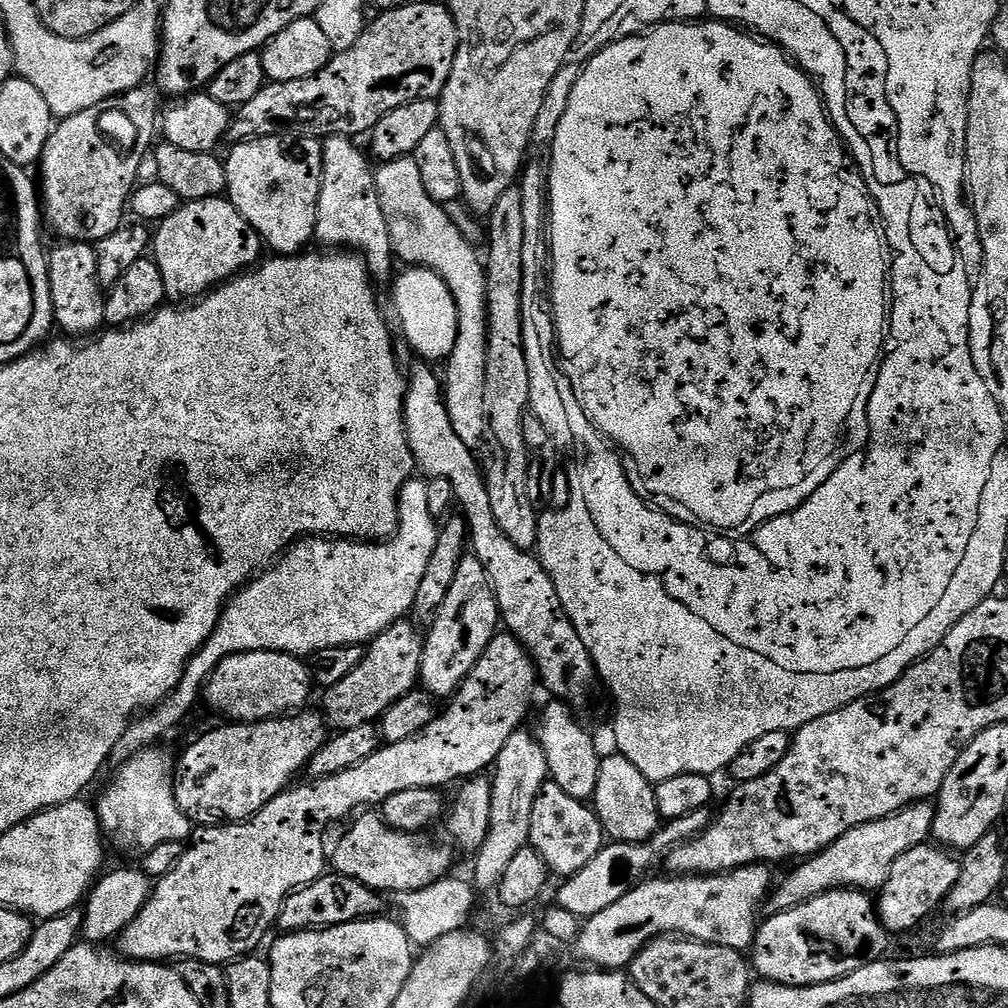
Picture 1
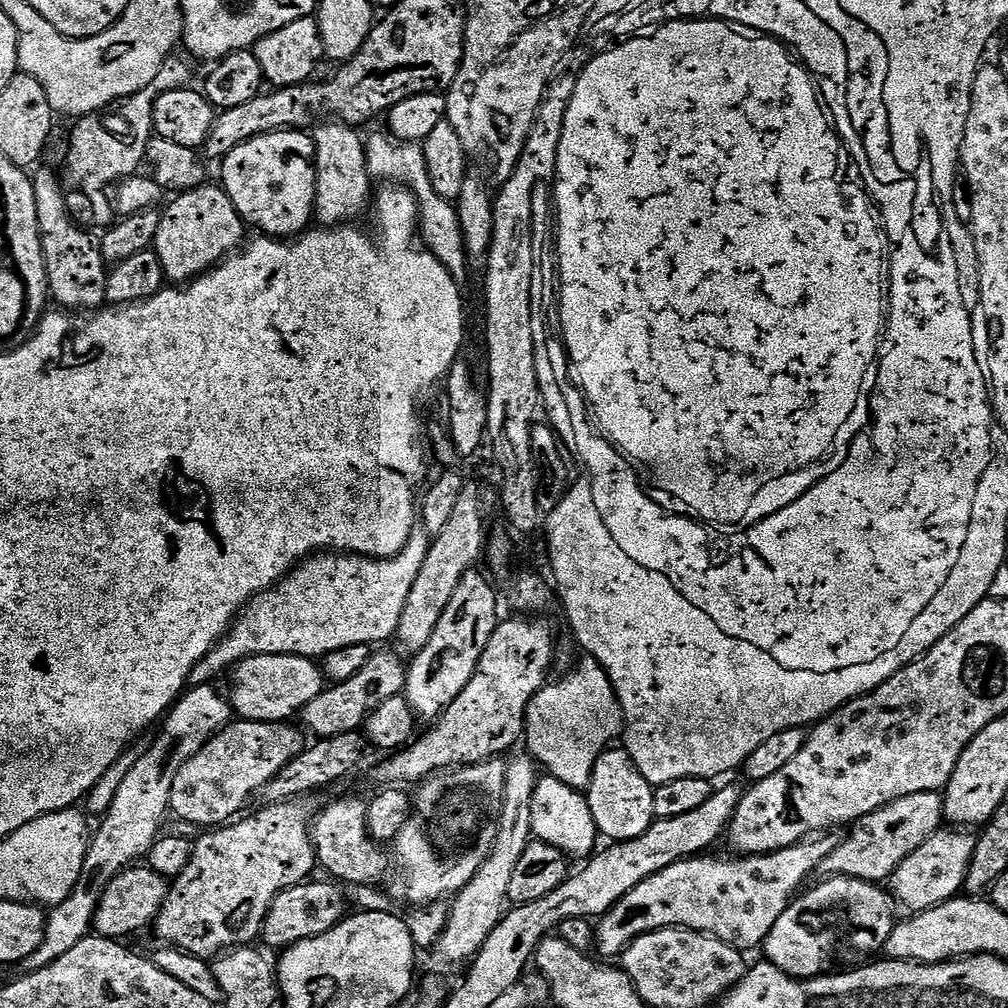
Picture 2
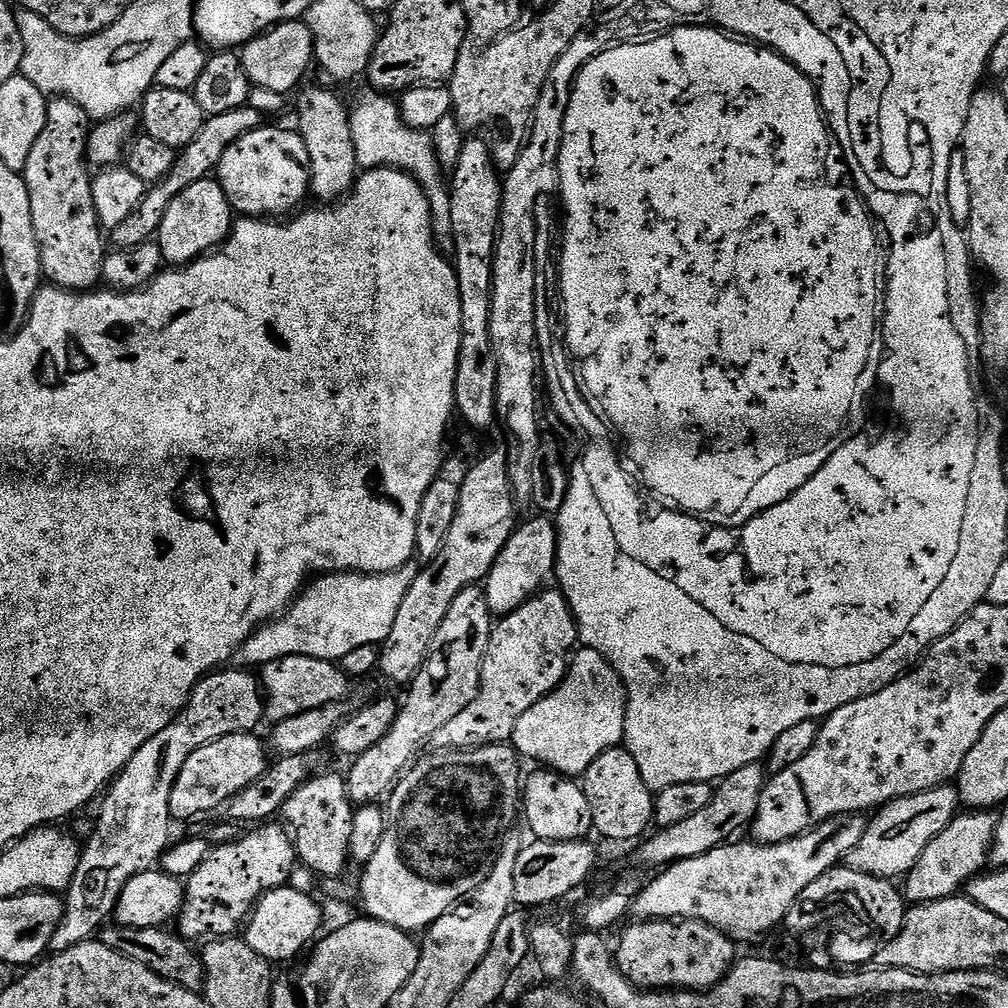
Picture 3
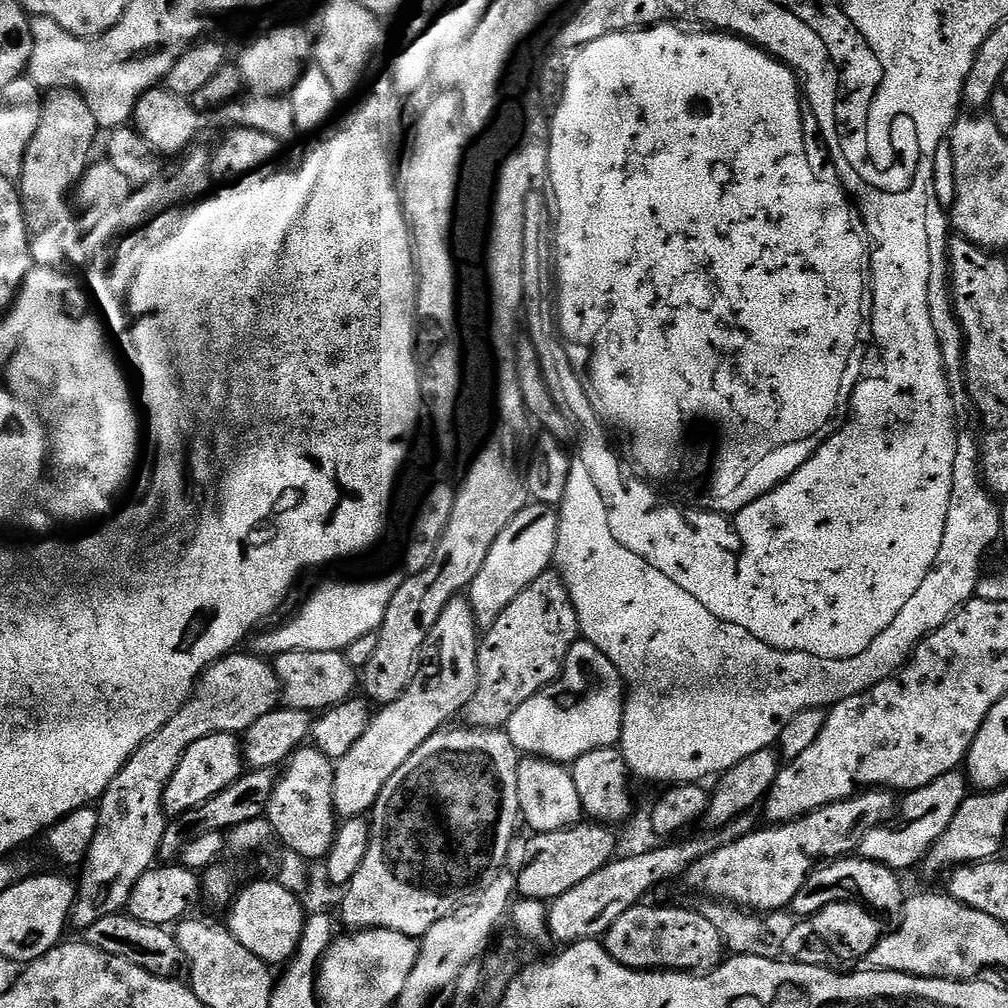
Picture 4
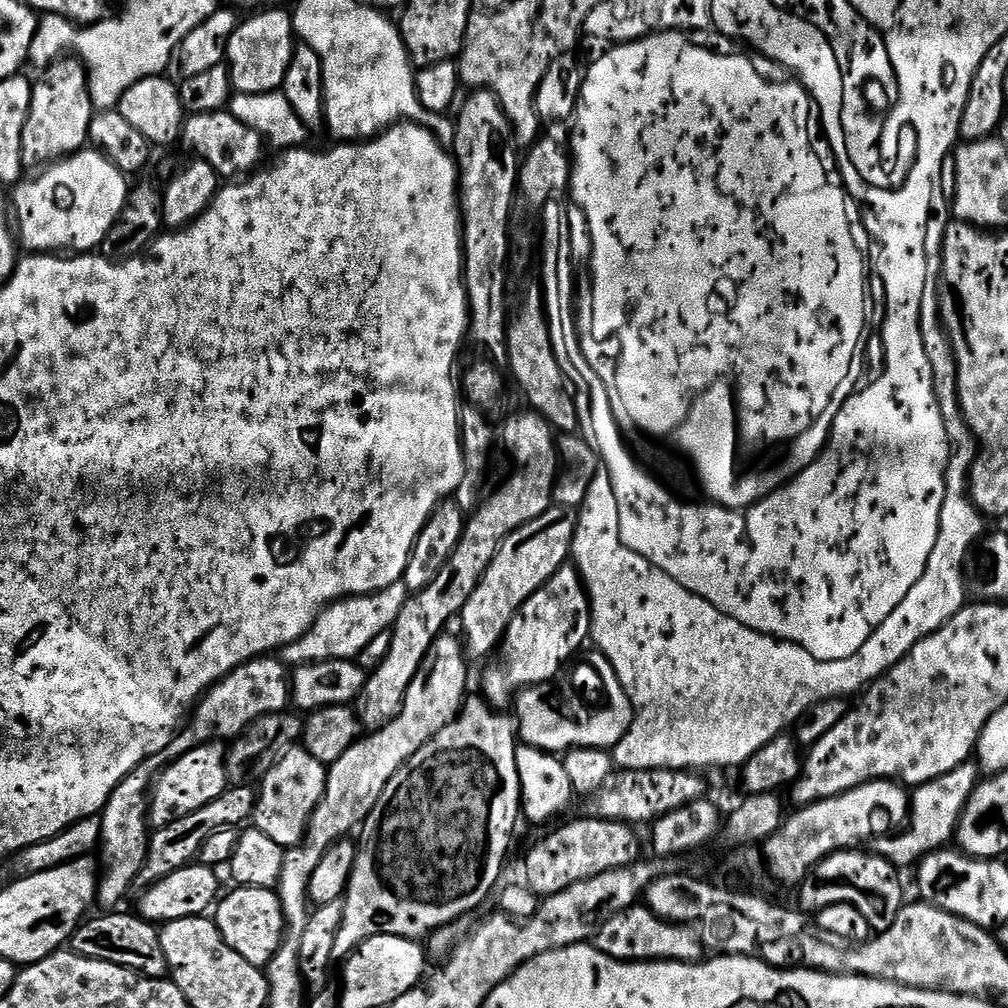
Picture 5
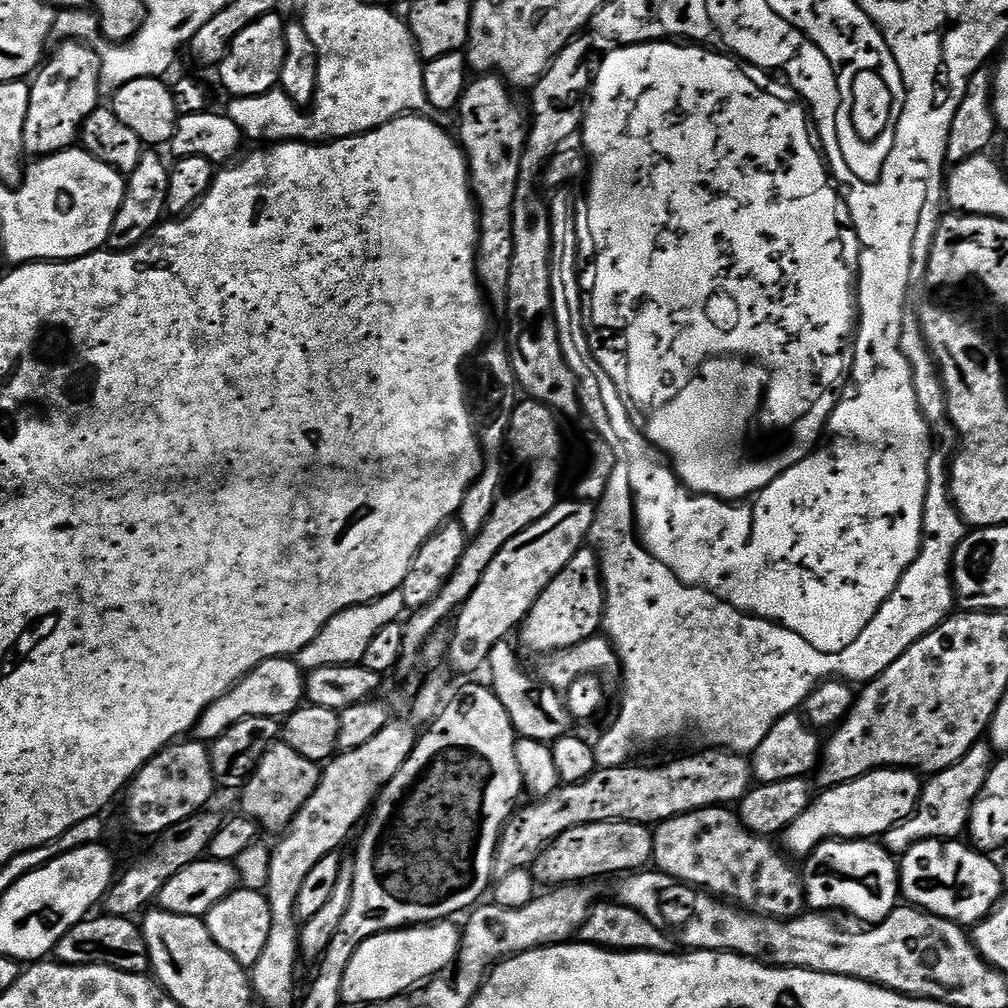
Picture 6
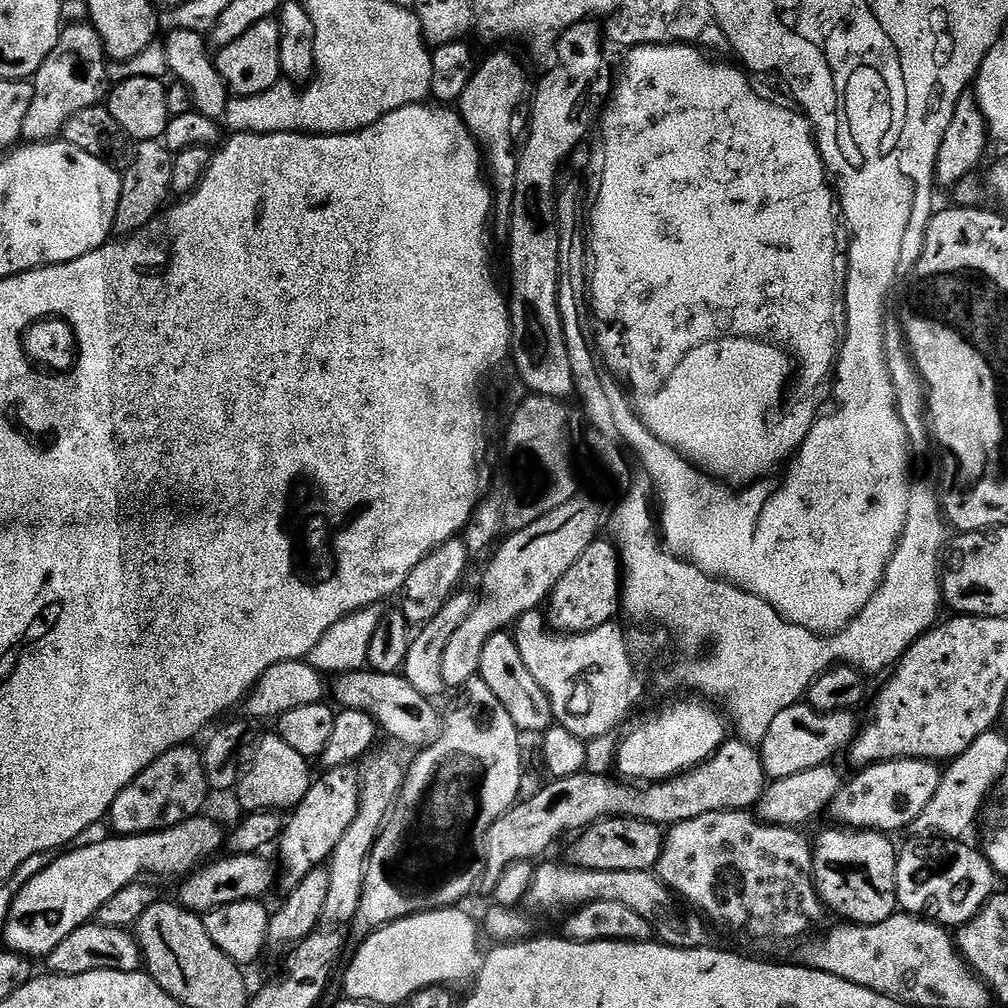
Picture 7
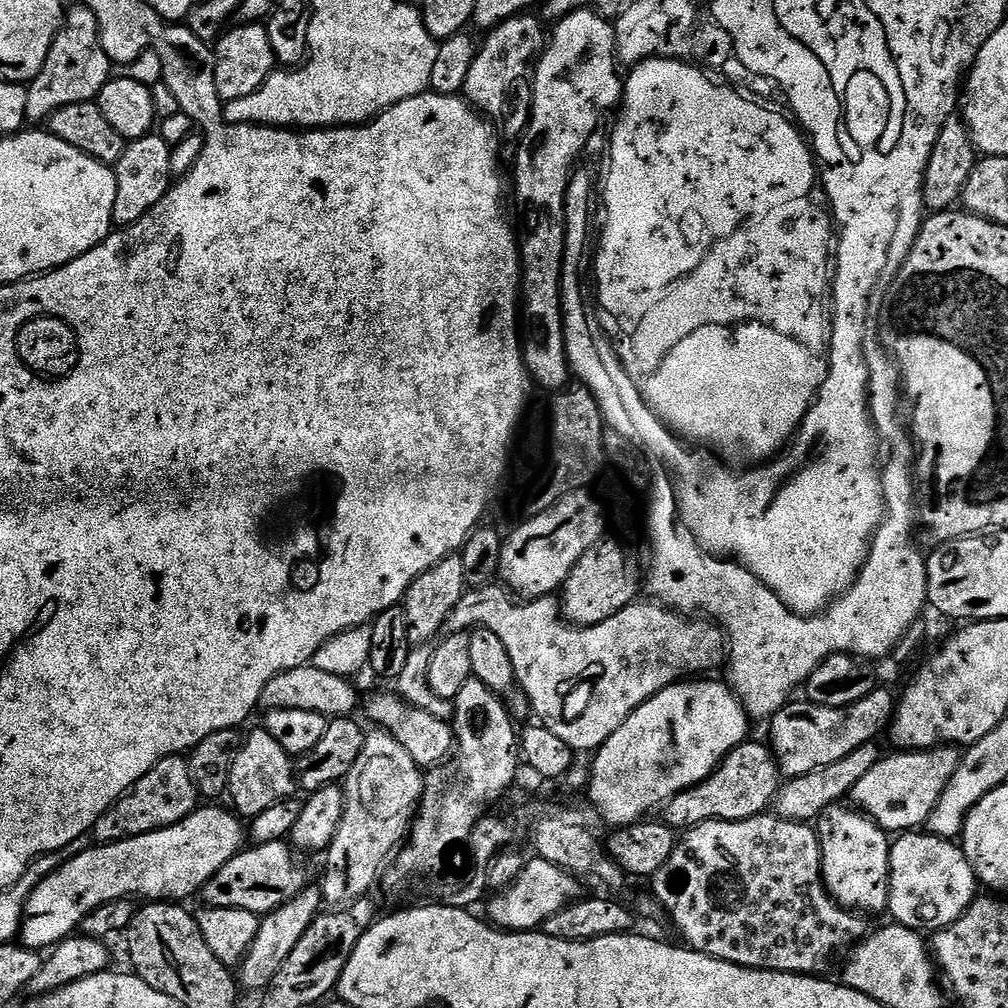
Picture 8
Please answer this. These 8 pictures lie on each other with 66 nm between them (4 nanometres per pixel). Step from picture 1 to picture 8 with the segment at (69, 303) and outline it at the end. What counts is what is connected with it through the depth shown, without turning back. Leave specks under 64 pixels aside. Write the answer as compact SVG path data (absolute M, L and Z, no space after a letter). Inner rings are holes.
M76 2L73 8L71 5L67 9L42 70L27 85L27 119L44 122L58 110L74 106L74 102L95 101L102 86L106 86L113 75L112 71L114 65L108 59L106 50L102 50L98 18L94 18L94 10L90 10L83 2Z

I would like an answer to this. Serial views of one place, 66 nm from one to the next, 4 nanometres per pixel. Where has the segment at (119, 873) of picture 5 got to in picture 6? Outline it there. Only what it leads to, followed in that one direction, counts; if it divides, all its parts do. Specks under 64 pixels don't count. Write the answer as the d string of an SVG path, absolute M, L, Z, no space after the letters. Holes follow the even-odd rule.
M279 656L262 662L250 675L240 680L218 702L211 704L200 716L193 728L193 737L199 743L226 734L232 726L238 726L246 718L270 718L279 721L291 712L297 712L306 700L306 672L296 665L295 659Z

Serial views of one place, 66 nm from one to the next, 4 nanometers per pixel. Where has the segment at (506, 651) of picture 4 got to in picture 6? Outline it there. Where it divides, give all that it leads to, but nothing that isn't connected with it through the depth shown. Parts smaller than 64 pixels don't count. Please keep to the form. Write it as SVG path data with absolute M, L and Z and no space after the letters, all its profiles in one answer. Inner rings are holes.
M585 546L550 582L538 602L518 629L518 637L532 652L555 654L567 652L575 644L589 640L601 631L604 623L604 581L600 575L600 557Z

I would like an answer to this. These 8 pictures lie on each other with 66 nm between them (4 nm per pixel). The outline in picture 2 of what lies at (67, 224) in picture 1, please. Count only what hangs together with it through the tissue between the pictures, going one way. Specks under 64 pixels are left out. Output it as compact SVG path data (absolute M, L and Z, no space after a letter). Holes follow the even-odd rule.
M178 54L169 56L166 62L163 63L162 70L158 73L154 81L144 87L140 91L136 91L133 95L130 95L122 102L120 110L121 116L131 125L133 130L132 141L127 139L120 139L114 134L108 132L104 126L103 119L99 115L93 114L90 116L81 116L75 121L76 129L72 132L72 149L68 152L68 176L72 180L76 180L77 190L72 189L67 193L68 198L68 212L71 213L72 219L76 221L81 227L95 228L100 227L100 230L107 229L115 223L116 211L113 201L110 199L105 191L109 188L119 185L123 180L128 179L131 176L135 176L139 173L139 170L143 167L147 157L147 148L150 140L152 139L155 128L153 126L154 120L154 103L164 93L169 93L170 90L187 88L191 85L192 70L189 64Z

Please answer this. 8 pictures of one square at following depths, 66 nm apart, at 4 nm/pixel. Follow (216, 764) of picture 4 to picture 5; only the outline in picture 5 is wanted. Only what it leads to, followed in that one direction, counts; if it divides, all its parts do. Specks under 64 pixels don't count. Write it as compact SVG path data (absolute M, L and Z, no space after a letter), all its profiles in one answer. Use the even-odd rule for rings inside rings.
M207 742L190 749L175 762L168 765L155 781L150 796L150 824L153 829L170 826L194 810L202 810L208 803L214 802L229 789L228 753L220 742Z

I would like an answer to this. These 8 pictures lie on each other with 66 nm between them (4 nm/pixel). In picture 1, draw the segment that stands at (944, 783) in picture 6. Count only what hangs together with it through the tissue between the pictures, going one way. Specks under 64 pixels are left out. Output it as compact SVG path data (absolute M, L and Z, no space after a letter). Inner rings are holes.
M931 803L907 804L905 808L886 818L878 818L874 822L854 826L854 830L846 830L842 838L816 855L807 857L797 872L790 873L781 884L779 881L773 887L766 901L767 911L775 914L794 910L794 906L802 906L822 894L837 890L875 893L884 887L890 878L894 862L898 862L898 858L902 858L906 850L914 850L914 846L929 843L935 817L936 809Z

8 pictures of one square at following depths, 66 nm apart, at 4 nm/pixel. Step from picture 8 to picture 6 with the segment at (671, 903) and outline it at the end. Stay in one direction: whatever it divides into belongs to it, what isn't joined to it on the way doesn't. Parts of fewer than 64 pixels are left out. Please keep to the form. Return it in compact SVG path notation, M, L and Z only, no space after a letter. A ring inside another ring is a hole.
M731 807L703 808L678 818L670 818L666 822L655 825L652 841L654 842L652 864L659 871L665 872L667 876L682 884L703 890L713 898L719 898L761 918L789 921L805 915L805 877L802 872L791 864L793 861L779 847L776 849L772 845L775 843L769 837L756 836L749 828L745 828L739 815Z

